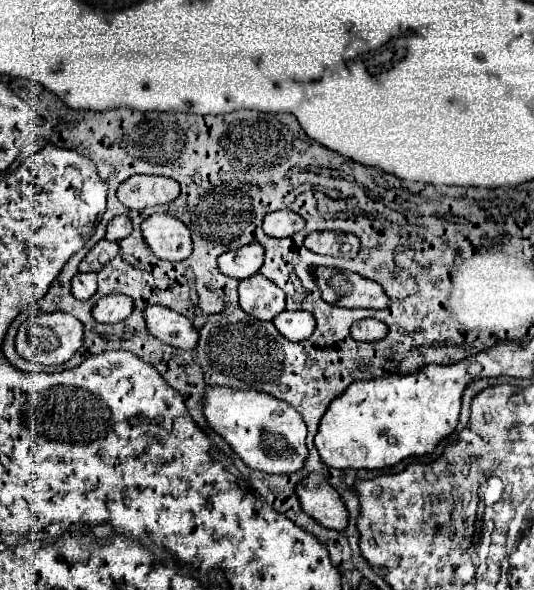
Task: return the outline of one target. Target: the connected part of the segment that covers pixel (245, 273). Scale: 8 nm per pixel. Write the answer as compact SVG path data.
M250 244L232 252L226 252L218 258L218 268L222 274L244 280L260 270L264 262L264 248L260 244Z

